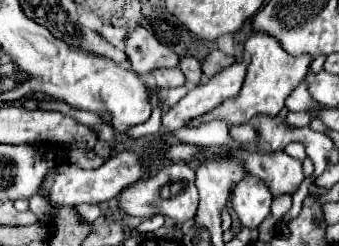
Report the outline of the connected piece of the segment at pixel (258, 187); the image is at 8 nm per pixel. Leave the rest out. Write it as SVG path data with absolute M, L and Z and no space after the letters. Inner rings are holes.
M245 176L235 188L233 188L233 210L239 216L243 226L255 228L259 226L271 208L271 200L273 194L269 194L269 188L265 188L265 182L253 178L253 176Z

